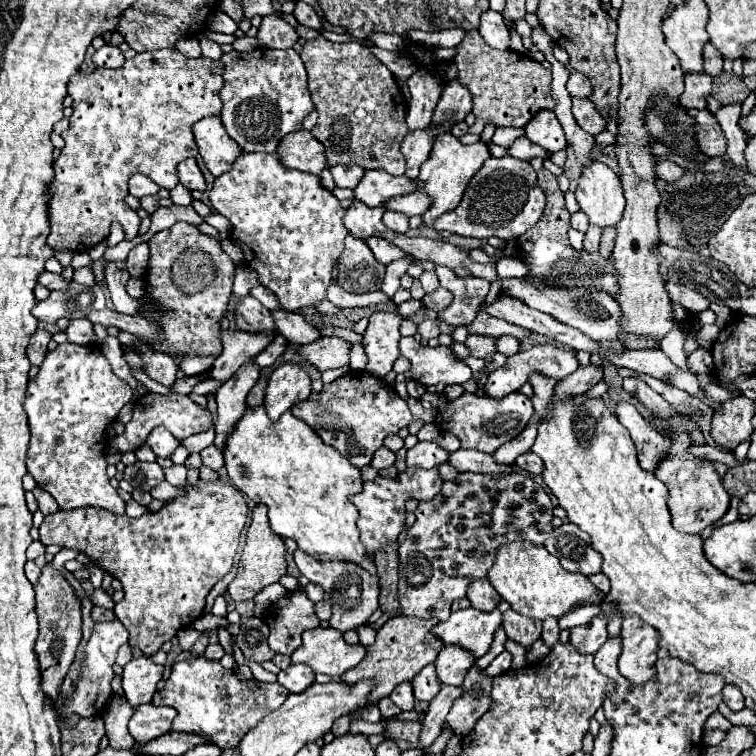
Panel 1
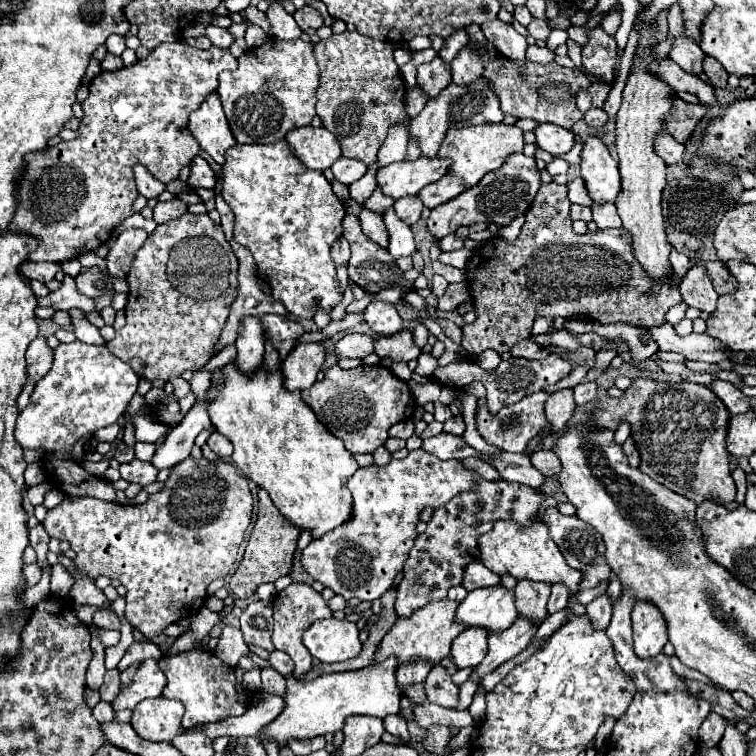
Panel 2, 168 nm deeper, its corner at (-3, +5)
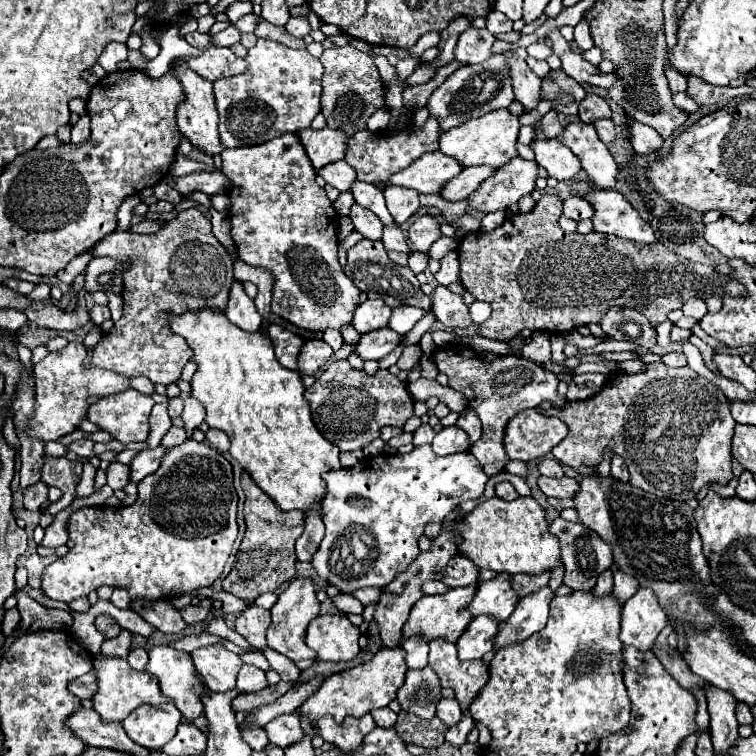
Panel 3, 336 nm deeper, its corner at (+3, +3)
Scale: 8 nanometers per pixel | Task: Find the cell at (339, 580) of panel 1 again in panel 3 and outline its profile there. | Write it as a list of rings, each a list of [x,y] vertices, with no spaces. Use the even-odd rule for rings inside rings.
[[[430,445],[414,447],[412,453],[406,455],[378,455],[372,459],[362,459],[358,465],[330,471],[324,475],[328,485],[328,493],[322,501],[324,509],[324,525],[326,537],[322,539],[318,551],[312,555],[312,567],[330,585],[334,585],[340,593],[354,593],[362,587],[386,587],[394,581],[394,577],[414,561],[418,555],[418,537],[424,531],[428,521],[444,521],[444,517],[460,503],[468,499],[478,499],[484,493],[484,485],[488,481],[486,473],[480,469],[480,463],[470,453],[456,453],[452,457],[438,457]],[[352,549],[370,549],[364,559],[358,559]]]

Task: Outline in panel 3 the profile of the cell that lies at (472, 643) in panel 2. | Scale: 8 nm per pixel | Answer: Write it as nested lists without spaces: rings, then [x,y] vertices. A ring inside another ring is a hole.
[[[474,617],[472,623],[456,641],[458,659],[460,661],[482,659],[484,653],[494,649],[492,639],[496,635],[496,629],[498,629],[498,621],[492,621],[492,617]]]

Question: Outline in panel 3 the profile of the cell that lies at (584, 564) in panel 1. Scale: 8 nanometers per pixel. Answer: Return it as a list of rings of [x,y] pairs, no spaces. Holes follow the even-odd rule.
[[[560,517],[550,523],[550,533],[562,543],[562,563],[566,569],[564,585],[574,591],[592,591],[598,575],[612,565],[612,549],[608,549],[608,543],[600,541],[594,533],[588,533],[582,523],[570,523]]]

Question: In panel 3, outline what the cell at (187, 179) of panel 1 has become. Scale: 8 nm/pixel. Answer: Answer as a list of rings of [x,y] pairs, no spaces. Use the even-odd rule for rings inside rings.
[[[194,171],[190,175],[176,177],[176,189],[180,195],[192,193],[192,191],[202,191],[206,195],[216,195],[216,193],[228,193],[228,179],[224,177],[222,171]]]

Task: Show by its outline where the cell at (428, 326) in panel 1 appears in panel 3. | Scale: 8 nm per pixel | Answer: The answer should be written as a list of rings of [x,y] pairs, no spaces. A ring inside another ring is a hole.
[[[416,343],[416,345],[406,345],[404,347],[404,353],[402,353],[402,357],[398,359],[396,365],[404,371],[404,369],[410,369],[418,361],[420,361],[420,345]]]

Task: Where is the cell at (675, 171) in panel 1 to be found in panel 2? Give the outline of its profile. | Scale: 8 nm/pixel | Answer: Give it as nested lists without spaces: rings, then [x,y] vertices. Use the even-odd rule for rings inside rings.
[[[660,131],[656,133],[654,139],[654,151],[668,163],[668,165],[678,165],[682,163],[682,155],[684,155],[684,145],[674,141],[672,135]]]

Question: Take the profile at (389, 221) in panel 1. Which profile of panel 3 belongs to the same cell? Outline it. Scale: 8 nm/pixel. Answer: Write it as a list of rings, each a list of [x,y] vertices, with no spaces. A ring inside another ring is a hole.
[[[386,187],[384,189],[384,197],[386,197],[386,205],[388,205],[388,211],[392,213],[394,221],[398,225],[406,223],[420,207],[420,201],[418,201],[418,193],[412,191],[412,189],[404,189],[404,187]]]

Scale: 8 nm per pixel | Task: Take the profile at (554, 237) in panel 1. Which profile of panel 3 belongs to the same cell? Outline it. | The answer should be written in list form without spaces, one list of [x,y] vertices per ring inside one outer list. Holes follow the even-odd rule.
[[[544,193],[544,197],[530,213],[508,215],[498,229],[490,233],[472,231],[458,245],[462,285],[468,293],[472,293],[476,301],[486,301],[492,305],[490,319],[486,319],[478,327],[478,333],[482,337],[510,343],[524,329],[566,333],[574,331],[580,325],[602,323],[602,317],[610,307],[636,309],[652,323],[652,327],[658,327],[662,321],[666,321],[666,315],[670,311],[682,309],[688,297],[708,299],[710,295],[722,297],[724,293],[734,293],[738,297],[744,295],[742,285],[736,285],[736,281],[728,281],[726,275],[718,275],[714,267],[678,257],[662,243],[640,245],[636,241],[594,231],[588,235],[568,235],[558,225],[560,215],[562,199],[558,195]]]

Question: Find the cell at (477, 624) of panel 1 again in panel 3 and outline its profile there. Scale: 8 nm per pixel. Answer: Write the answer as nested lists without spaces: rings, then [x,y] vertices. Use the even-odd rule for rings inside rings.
[[[500,573],[492,581],[482,581],[474,593],[474,599],[468,603],[468,613],[472,617],[488,615],[496,621],[506,621],[514,611],[518,597],[510,587],[510,575]]]

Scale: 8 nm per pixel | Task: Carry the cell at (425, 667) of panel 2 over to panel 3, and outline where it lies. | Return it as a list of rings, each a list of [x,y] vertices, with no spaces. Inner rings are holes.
[[[420,637],[406,641],[402,645],[402,649],[406,651],[406,667],[408,669],[424,669],[428,665],[428,643],[420,641]]]

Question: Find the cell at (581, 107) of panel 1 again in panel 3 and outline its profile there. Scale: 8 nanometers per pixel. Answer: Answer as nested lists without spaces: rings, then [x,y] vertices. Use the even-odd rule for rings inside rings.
[[[596,119],[592,125],[594,125],[598,137],[600,137],[604,143],[610,143],[610,141],[616,137],[616,129],[614,129],[614,123],[612,123],[610,119]]]

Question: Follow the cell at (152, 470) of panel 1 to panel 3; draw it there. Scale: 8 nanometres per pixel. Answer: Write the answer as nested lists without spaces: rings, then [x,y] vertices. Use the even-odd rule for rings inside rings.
[[[110,463],[110,467],[106,469],[106,477],[108,477],[108,485],[116,491],[116,489],[124,489],[130,483],[130,467],[124,463]]]

